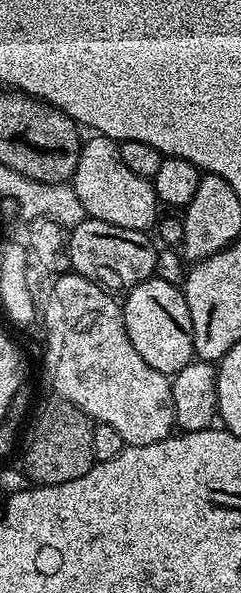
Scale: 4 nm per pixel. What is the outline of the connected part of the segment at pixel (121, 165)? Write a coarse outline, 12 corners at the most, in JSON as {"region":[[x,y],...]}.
{"region":[[84,139],[73,187],[90,219],[146,233],[161,215],[150,179],[116,141]]}

